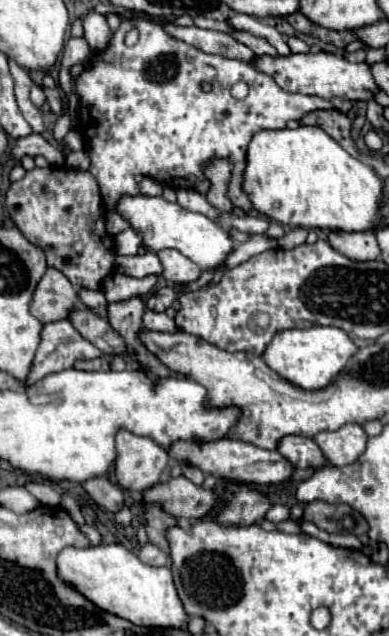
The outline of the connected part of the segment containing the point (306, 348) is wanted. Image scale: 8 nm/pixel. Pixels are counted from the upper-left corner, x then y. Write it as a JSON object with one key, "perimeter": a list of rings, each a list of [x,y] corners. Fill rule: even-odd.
{"perimeter":[[[313,325],[307,329],[285,329],[279,331],[267,345],[261,355],[269,369],[275,369],[279,377],[291,381],[301,389],[323,389],[333,381],[333,377],[345,367],[347,359],[357,351],[355,343],[347,337],[345,331],[337,327]]]}

